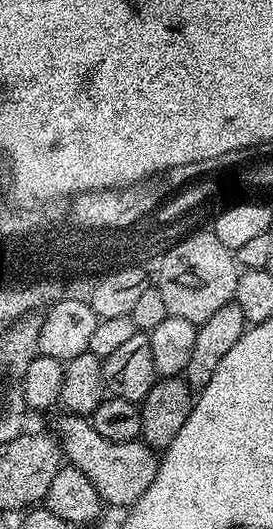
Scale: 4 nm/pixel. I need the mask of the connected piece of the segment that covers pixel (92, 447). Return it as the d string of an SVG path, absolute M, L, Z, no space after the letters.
M64 415L59 422L57 436L64 459L90 478L90 482L106 505L129 508L145 489L156 479L158 455L145 442L135 439L131 442L105 440L98 435L91 422L82 415Z

